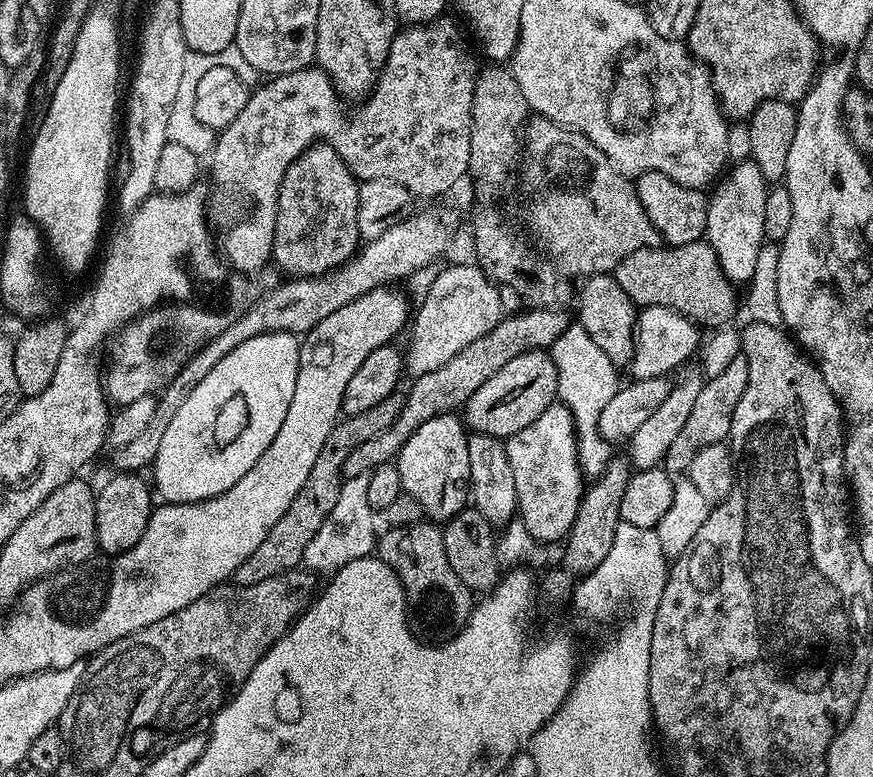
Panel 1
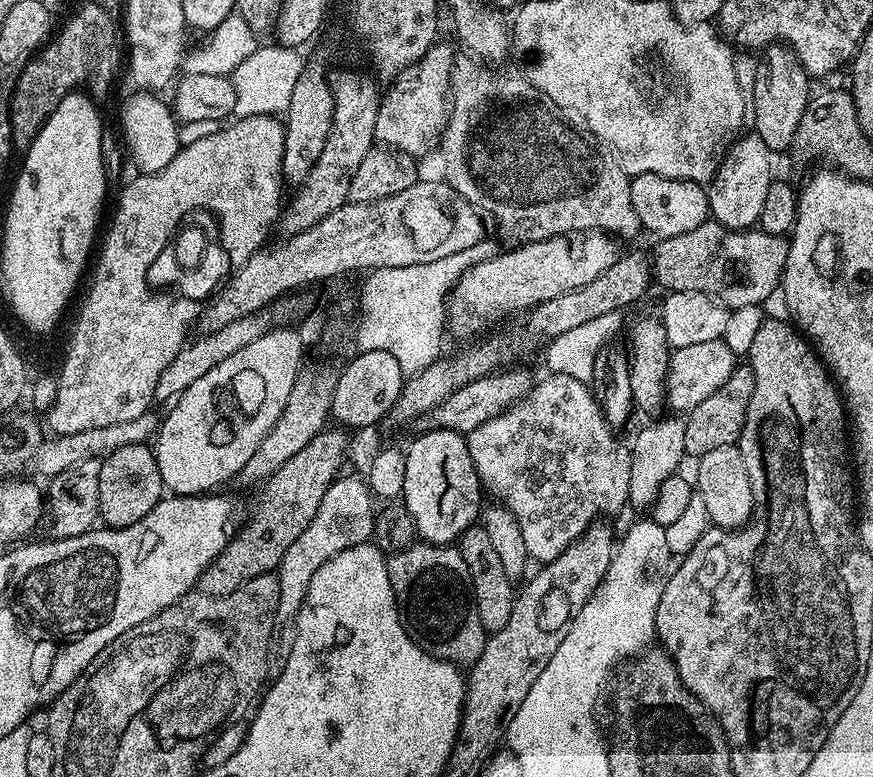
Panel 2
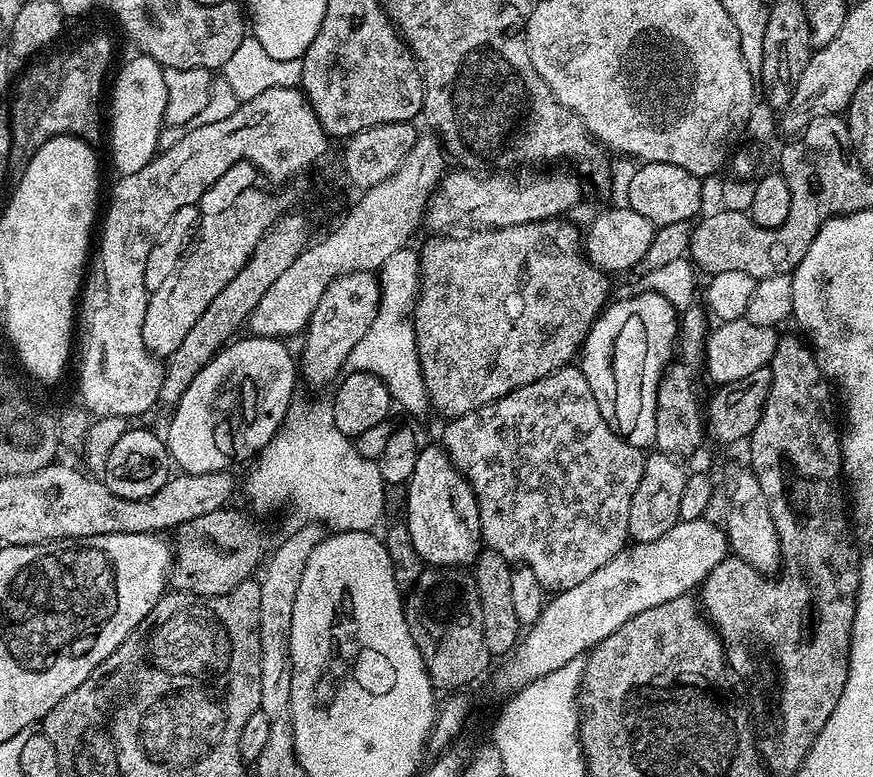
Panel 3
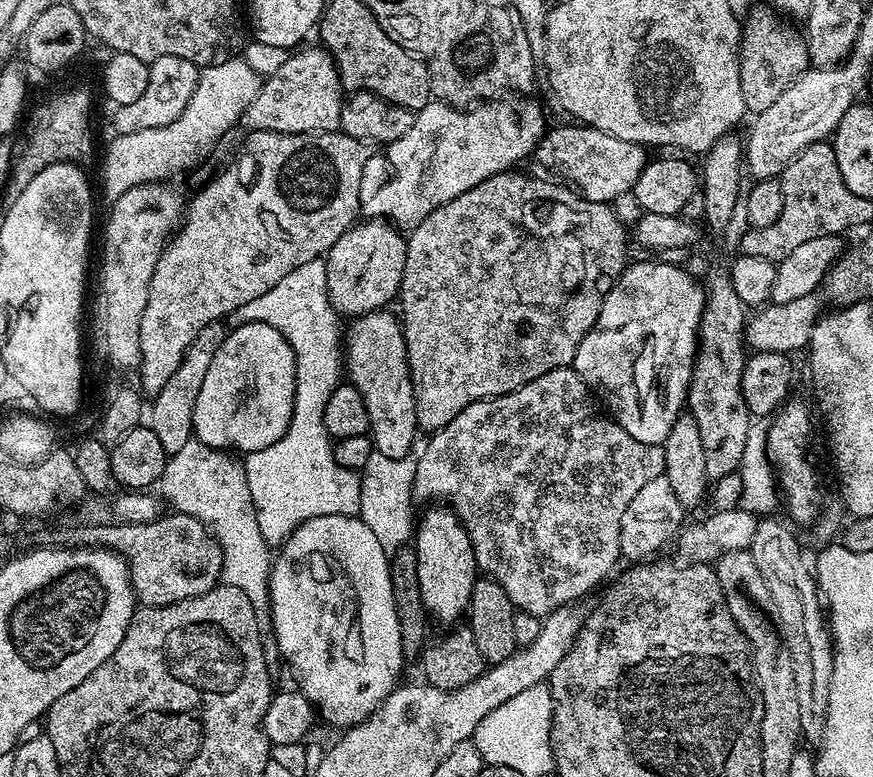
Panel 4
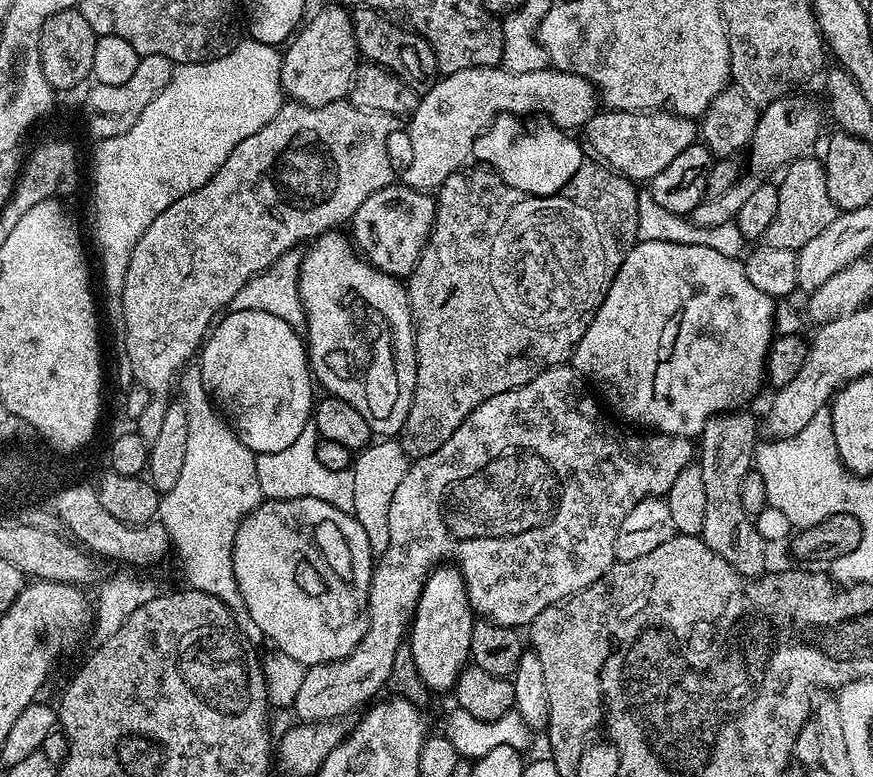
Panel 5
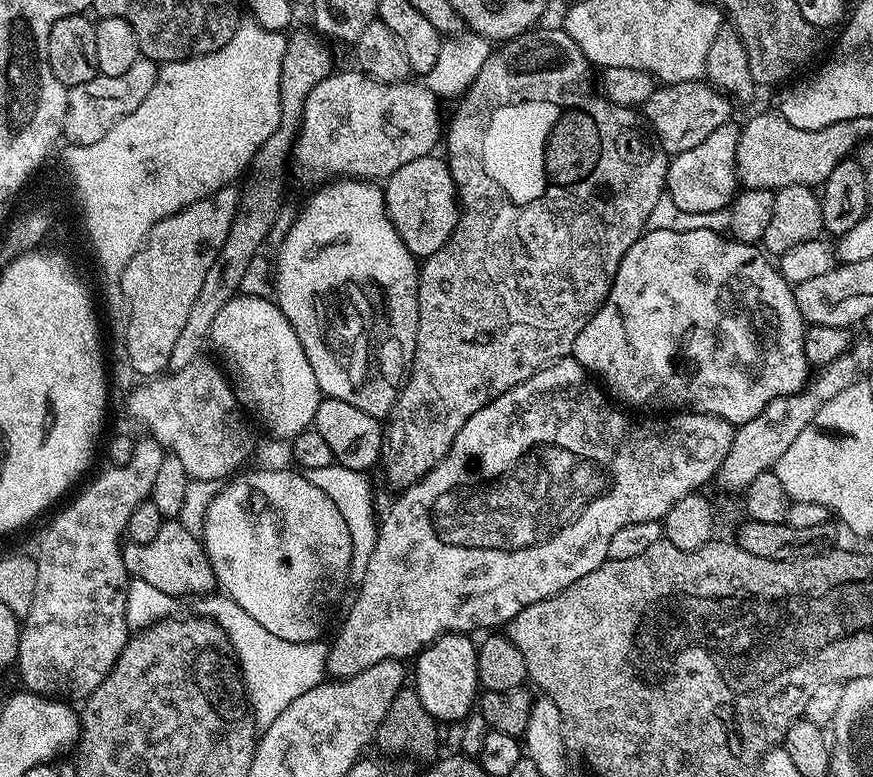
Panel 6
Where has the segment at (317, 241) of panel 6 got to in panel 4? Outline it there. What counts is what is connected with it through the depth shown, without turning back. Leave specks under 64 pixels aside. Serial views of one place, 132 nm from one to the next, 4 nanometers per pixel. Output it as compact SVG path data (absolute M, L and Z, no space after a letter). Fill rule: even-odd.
M377 310L355 317L351 321L352 333L346 336L346 376L362 393L366 410L372 413L370 429L387 420L396 420L400 412L416 412L416 395L412 389L404 330L401 321L390 313L388 310ZM376 372L380 372L380 388L384 391L381 400L376 400Z

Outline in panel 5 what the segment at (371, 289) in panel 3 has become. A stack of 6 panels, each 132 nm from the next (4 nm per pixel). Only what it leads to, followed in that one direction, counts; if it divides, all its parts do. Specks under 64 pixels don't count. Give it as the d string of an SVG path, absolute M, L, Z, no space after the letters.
M393 182L370 194L358 206L350 221L350 239L360 255L375 268L397 278L407 278L412 275L435 221L436 202L427 191Z

